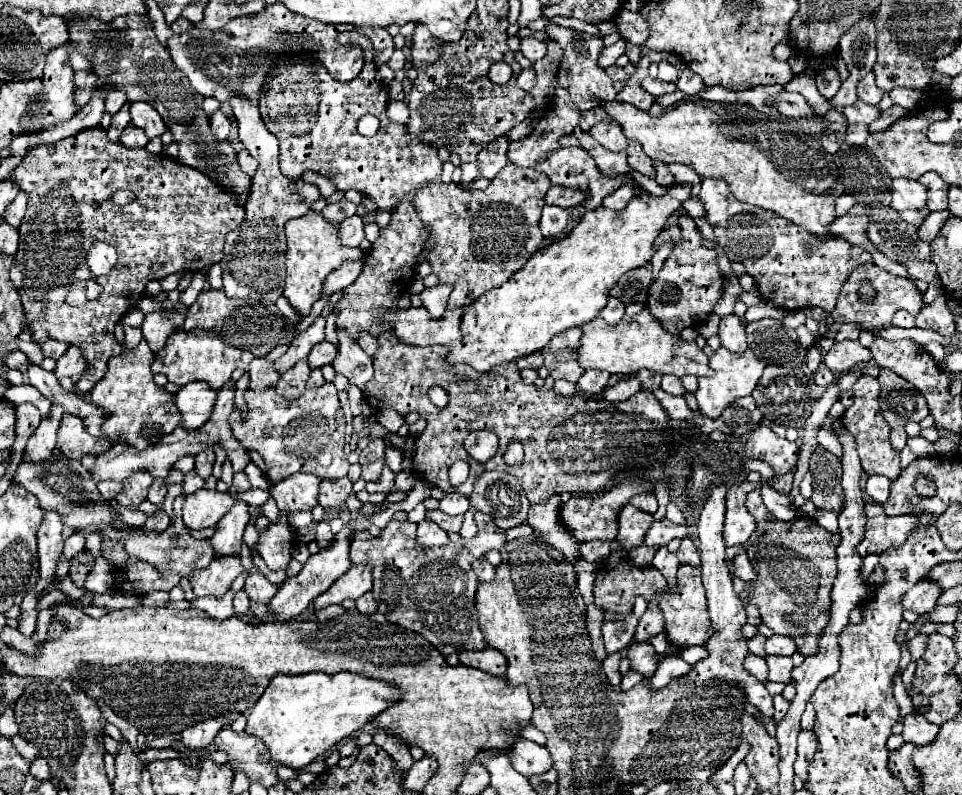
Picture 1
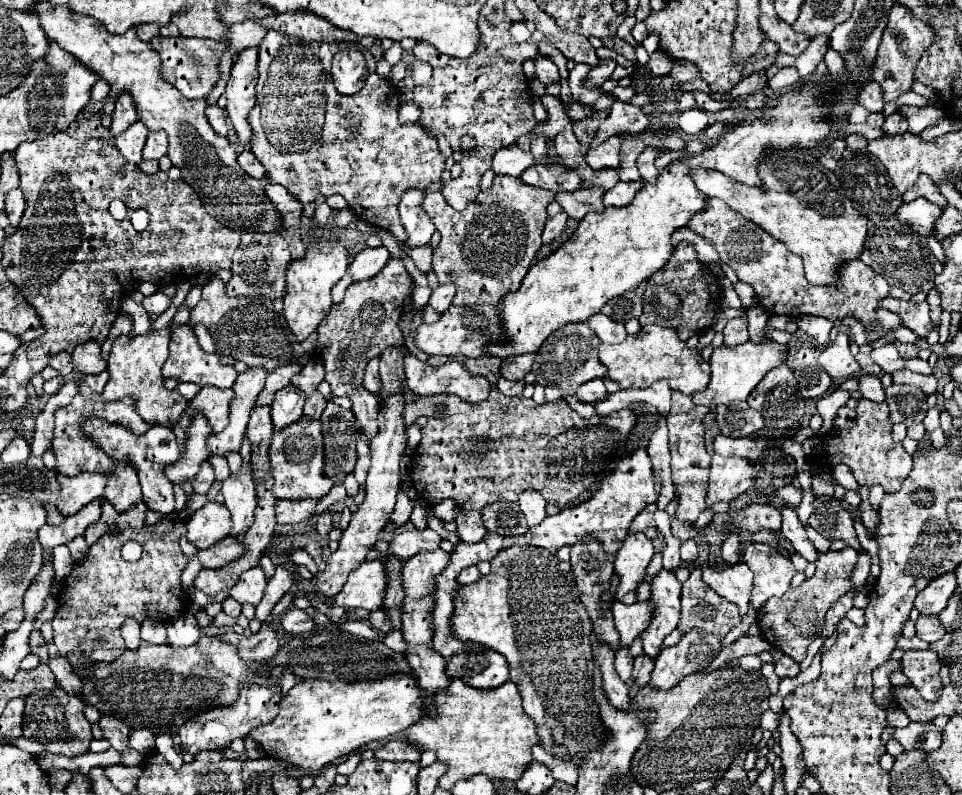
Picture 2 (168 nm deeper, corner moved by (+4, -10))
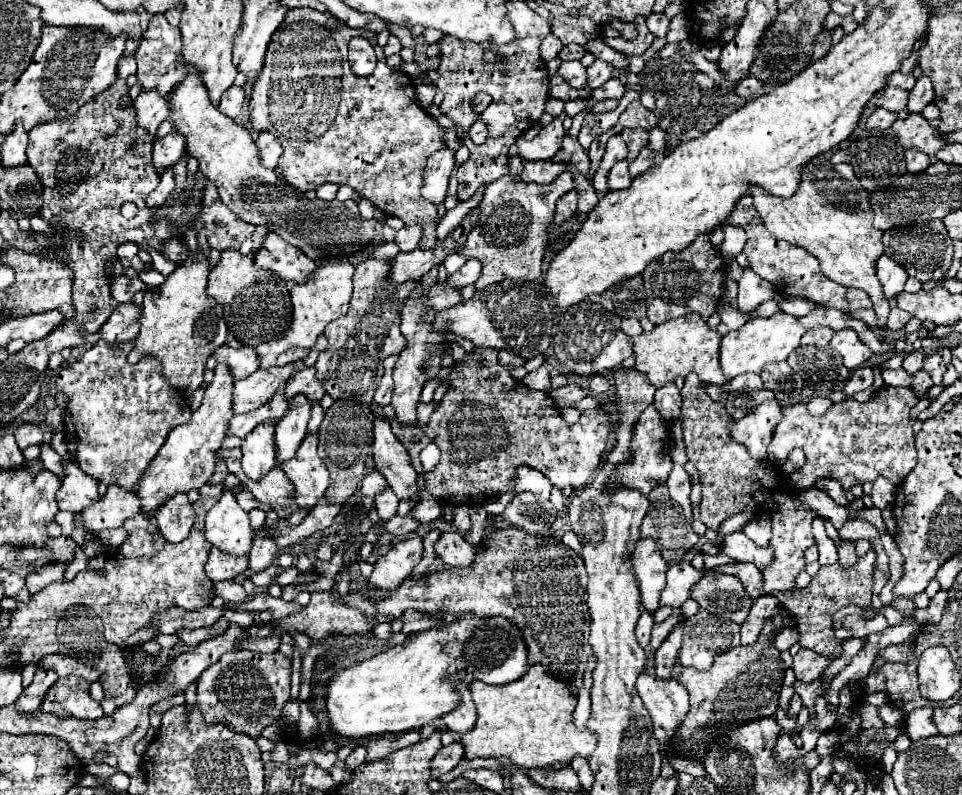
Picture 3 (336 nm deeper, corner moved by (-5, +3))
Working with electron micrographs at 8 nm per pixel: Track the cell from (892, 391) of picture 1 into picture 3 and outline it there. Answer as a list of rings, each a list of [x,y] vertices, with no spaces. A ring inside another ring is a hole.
[[[919,370],[917,374],[915,374],[915,380],[913,380],[913,392],[915,392],[915,396],[917,398],[925,398],[925,390],[929,388],[929,386],[933,386],[933,382],[931,382],[931,376],[927,374],[927,372],[923,372],[923,370]]]

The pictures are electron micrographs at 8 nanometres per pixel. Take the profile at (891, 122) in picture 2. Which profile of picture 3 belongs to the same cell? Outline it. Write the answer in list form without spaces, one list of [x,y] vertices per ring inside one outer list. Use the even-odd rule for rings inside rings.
[[[921,78],[921,80],[917,80],[915,84],[915,88],[911,90],[911,94],[909,94],[909,104],[907,104],[907,108],[911,110],[911,112],[921,112],[927,104],[931,104],[933,102],[933,84],[929,78]]]

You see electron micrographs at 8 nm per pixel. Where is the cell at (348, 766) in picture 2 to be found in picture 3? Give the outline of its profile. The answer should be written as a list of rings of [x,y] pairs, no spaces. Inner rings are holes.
[[[357,746],[357,748],[351,752],[351,756],[345,760],[345,766],[347,766],[349,770],[355,770],[355,768],[359,768],[359,766],[363,764],[365,756],[367,756],[365,748],[363,748],[363,746]]]

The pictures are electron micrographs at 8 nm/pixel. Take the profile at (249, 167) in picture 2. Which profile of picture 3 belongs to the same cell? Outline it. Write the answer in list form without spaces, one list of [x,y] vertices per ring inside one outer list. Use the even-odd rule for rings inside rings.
[[[259,134],[257,136],[257,146],[259,146],[259,152],[261,152],[261,160],[265,164],[265,168],[275,168],[277,166],[277,160],[279,156],[283,154],[283,148],[279,144],[279,140],[273,136],[273,134]]]

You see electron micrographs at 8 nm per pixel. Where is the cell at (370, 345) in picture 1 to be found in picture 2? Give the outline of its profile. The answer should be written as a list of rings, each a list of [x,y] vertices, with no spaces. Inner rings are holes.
[[[372,357],[364,369],[364,387],[370,393],[378,393],[378,357]]]

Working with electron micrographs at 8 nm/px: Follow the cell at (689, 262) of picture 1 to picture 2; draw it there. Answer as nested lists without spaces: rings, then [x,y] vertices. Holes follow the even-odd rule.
[[[680,241],[674,253],[670,255],[666,267],[648,279],[648,287],[644,291],[642,301],[644,301],[644,313],[640,317],[642,323],[672,327],[678,331],[680,341],[686,341],[688,337],[702,333],[714,323],[714,317],[720,311],[722,295],[718,279],[704,263],[698,261],[694,245],[688,241]]]

